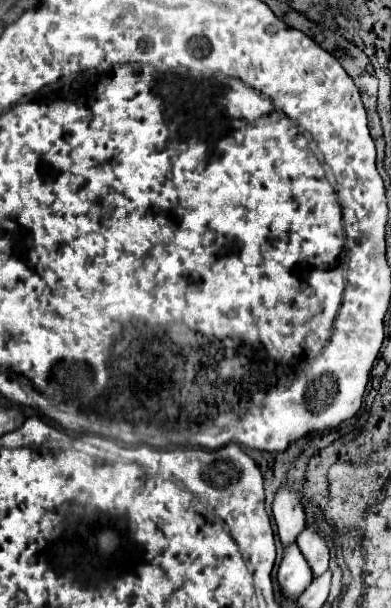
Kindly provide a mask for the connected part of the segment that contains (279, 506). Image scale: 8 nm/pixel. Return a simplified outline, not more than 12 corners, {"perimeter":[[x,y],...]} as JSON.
{"perimeter":[[281,486],[273,502],[277,536],[285,548],[305,530],[297,490]]}

